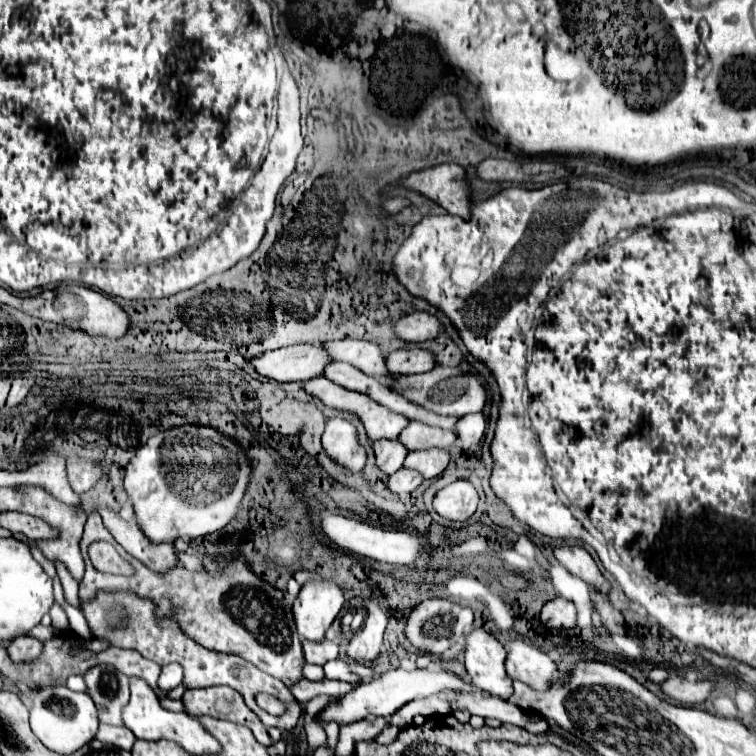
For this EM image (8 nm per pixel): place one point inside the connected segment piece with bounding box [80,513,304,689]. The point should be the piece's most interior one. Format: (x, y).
(233, 610)

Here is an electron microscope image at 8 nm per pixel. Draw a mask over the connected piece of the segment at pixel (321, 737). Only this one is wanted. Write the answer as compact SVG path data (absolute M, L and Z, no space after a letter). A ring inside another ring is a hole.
M308 719L306 725L306 737L308 737L308 747L310 749L318 749L318 747L328 747L328 737L324 733L324 729L320 725L316 725L316 721Z

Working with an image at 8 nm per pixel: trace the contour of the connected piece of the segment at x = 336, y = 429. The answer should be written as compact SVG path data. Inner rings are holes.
M334 417L326 423L322 433L322 449L326 457L342 465L350 475L364 469L366 453L358 443L356 427L346 419Z

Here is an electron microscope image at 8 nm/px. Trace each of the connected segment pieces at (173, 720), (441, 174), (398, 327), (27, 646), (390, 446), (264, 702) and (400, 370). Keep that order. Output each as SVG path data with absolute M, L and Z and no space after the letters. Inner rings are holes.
M130 677L130 693L132 693L130 703L124 707L124 723L138 739L146 739L146 741L150 741L150 739L154 739L154 741L156 739L176 741L180 747L184 747L192 755L220 753L220 743L216 741L216 737L212 737L202 727L202 723L196 717L188 717L186 713L176 713L162 709L158 699L156 699L156 695L154 695L154 689L144 679Z
M456 163L412 171L400 179L400 187L432 199L452 215L460 215L462 219L470 217L468 183L464 179L464 169Z
M414 311L394 325L394 335L404 343L424 343L438 335L440 323L434 315Z
M20 637L16 641L12 641L6 649L8 649L8 657L14 663L30 663L36 661L42 653L42 641L38 641L36 637Z
M396 439L376 441L376 443L372 443L372 449L374 449L374 457L376 457L376 467L386 475L396 473L402 467L404 457L408 455L404 445L400 445Z
M257 694L257 704L262 709L273 715L282 714L282 711L284 711L284 705L280 705L280 701L276 701L274 696L269 694Z
M398 349L386 357L386 369L392 375L424 373L434 367L434 355L426 349Z

